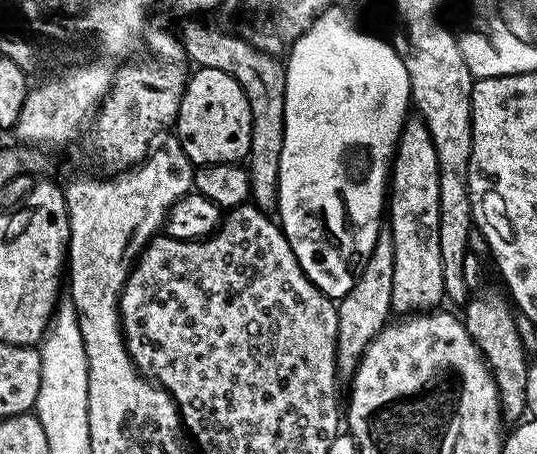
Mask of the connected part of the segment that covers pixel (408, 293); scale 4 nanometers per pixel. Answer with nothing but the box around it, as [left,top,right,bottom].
[386,116,445,315]

